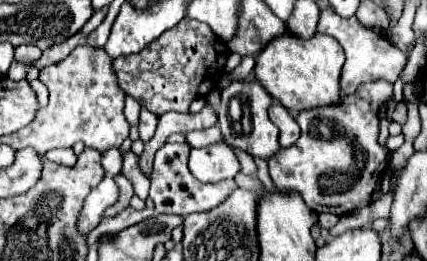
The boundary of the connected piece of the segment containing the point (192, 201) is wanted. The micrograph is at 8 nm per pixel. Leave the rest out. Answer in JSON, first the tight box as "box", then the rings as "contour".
{"box":[149,143,237,217],"contour":[[[167,143],[165,147],[161,147],[157,151],[155,171],[153,171],[153,179],[151,179],[151,191],[149,191],[149,199],[153,199],[157,213],[175,213],[175,215],[187,217],[191,213],[211,211],[219,203],[223,203],[231,195],[231,191],[237,189],[233,179],[219,181],[219,183],[201,183],[201,181],[197,181],[191,175],[189,167],[187,167],[189,149],[191,147],[187,143],[175,143],[175,145]]]}

